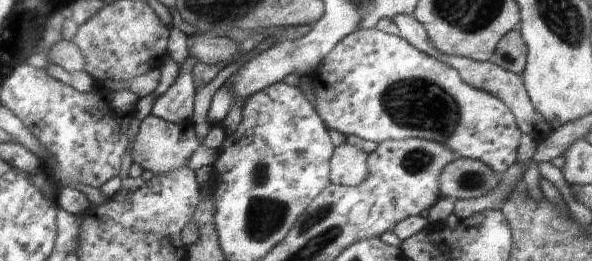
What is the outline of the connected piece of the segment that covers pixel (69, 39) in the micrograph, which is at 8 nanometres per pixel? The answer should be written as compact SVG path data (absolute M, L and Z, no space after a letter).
M66 19L64 24L64 39L53 47L52 57L55 65L61 66L69 73L87 72L89 60L83 48L75 41L81 26L73 19Z

